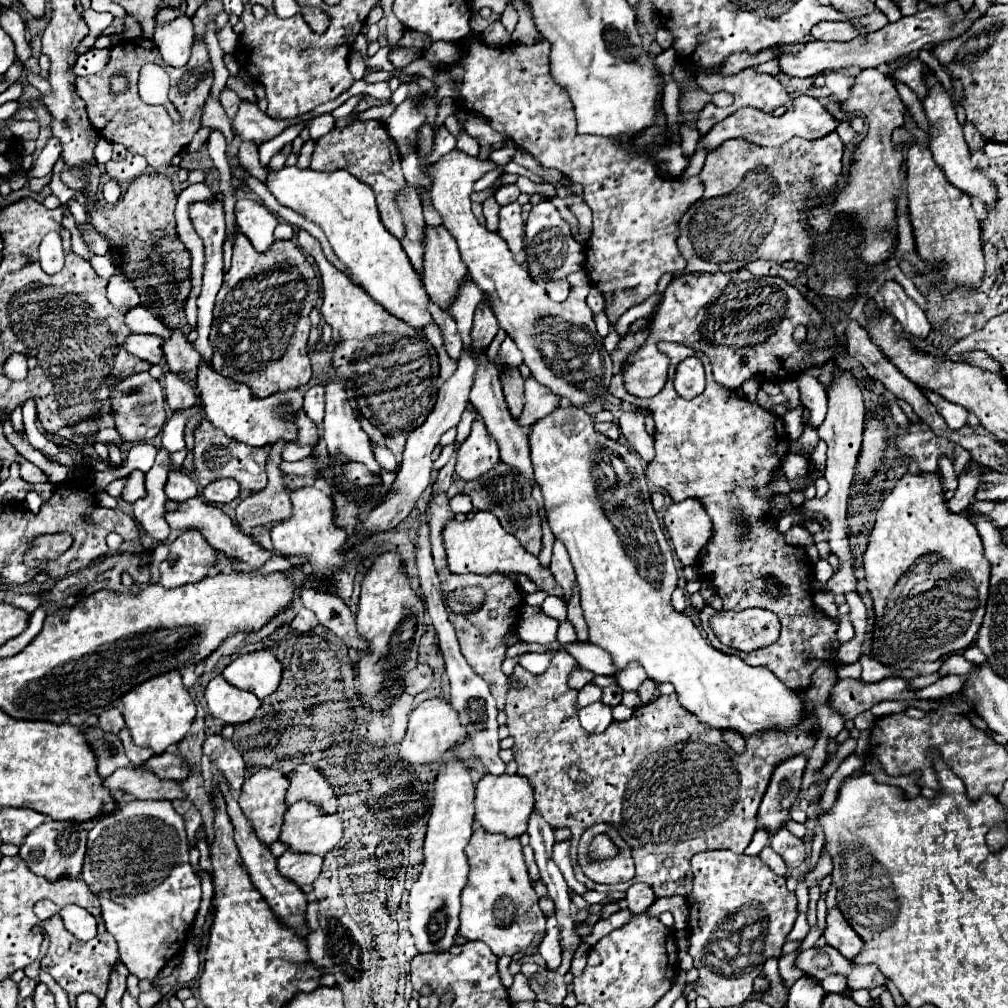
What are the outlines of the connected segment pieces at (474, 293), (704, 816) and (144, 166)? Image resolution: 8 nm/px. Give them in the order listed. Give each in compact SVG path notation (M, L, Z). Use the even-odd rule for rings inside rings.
M466 280L458 292L458 298L454 300L454 304L450 306L448 312L452 312L456 324L458 324L458 332L462 336L464 346L470 344L470 328L472 328L472 318L474 318L474 310L478 306L478 302L484 300L484 294L480 292L480 288L476 288L472 284L472 280Z
M564 650L554 654L550 666L540 676L526 672L522 666L514 666L514 672L508 676L510 690L506 694L504 712L508 716L506 726L510 730L510 736L514 738L512 750L514 760L518 762L518 774L528 778L536 794L534 806L548 820L548 824L572 830L570 858L574 874L590 890L602 892L612 888L604 884L594 884L582 874L577 861L578 840L590 826L606 822L618 828L620 836L632 848L632 858L636 864L636 876L632 878L632 884L646 882L656 888L656 896L686 896L692 888L690 858L702 850L718 848L742 854L756 832L756 812L768 788L772 768L776 768L776 764L780 764L784 756L796 756L796 752L808 754L818 740L820 722L814 714L814 704L804 698L802 726L796 726L788 732L766 730L744 736L746 750L742 754L736 754L732 748L728 748L726 740L722 738L722 730L698 722L694 714L680 706L676 692L670 696L660 696L656 702L650 702L646 706L640 706L630 720L612 722L602 734L588 734L580 726L574 708L578 692L566 686L566 678L574 668L578 668L578 662ZM632 772L634 798L628 798Z
M128 152L128 156L124 160L120 160L120 162L110 160L108 164L104 164L104 168L106 168L106 174L114 180L134 180L136 176L140 176L148 170L148 162L144 160L144 156Z

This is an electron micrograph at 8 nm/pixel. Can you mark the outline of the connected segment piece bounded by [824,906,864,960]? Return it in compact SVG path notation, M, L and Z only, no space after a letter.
M838 906L828 910L824 938L832 948L840 950L848 960L852 960L864 946L862 938L852 930L852 926L846 922L846 918L842 916Z

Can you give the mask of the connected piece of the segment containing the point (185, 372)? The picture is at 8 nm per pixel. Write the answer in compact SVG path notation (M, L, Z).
M174 330L172 338L164 340L164 358L170 372L178 374L182 380L192 384L194 394L198 398L196 404L202 406L200 390L196 384L196 376L198 376L198 368L202 366L202 360L200 360L200 354L192 348L192 344L186 340L186 336L180 330Z

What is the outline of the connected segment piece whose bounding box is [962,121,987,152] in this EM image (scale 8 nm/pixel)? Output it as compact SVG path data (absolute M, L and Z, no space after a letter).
M967 121L962 125L962 129L964 132L964 138L971 152L980 151L987 143L972 123Z

